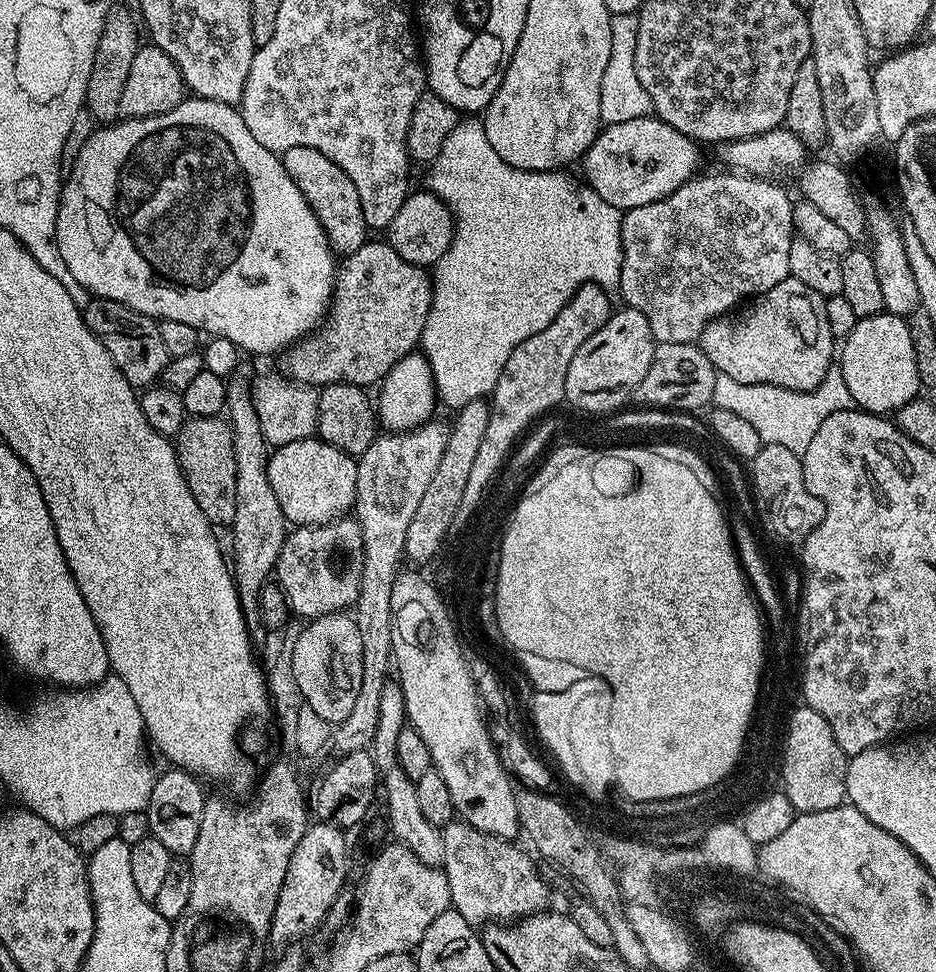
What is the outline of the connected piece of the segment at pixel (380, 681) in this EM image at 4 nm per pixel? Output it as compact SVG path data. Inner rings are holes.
M433 418L405 432L380 434L356 461L358 486L354 516L360 521L362 530L364 565L360 575L360 593L354 605L354 619L362 638L362 686L349 717L332 730L330 748L340 756L365 751L371 745L374 730L378 730L378 705L386 683L384 675L394 664L390 594L402 568L400 560L404 556L410 518L414 518L414 510L418 510L418 502L422 502L422 494L426 494L426 486L430 486L430 478L434 478L434 470L438 470L450 432L447 423Z

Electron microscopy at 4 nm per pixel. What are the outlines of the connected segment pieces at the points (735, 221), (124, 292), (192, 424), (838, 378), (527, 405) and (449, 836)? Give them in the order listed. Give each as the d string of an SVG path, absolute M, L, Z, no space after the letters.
M697 174L682 186L678 186L678 190L674 190L674 194L670 194L658 202L650 202L646 206L627 209L620 221L622 226L622 266L620 267L618 292L624 295L623 303L627 307L646 314L646 322L650 322L650 330L657 342L661 344L666 342L690 344L699 341L702 330L710 321L717 320L719 316L729 315L733 309L743 305L749 298L761 296L763 292L778 286L778 282L782 282L789 276L790 246L794 239L792 226L793 197L788 197L786 189L779 188L776 185L779 183L773 182L768 178L757 178L743 174L724 175L728 176L703 176L703 174Z
M186 98L174 106L174 110L157 116L137 120L124 118L97 127L86 146L82 146L70 175L63 181L56 219L56 241L70 274L74 274L74 282L82 285L93 297L125 304L130 310L151 316L157 322L186 322L186 326L194 326L209 337L230 338L230 342L240 347L241 353L253 352L256 356L283 353L320 327L328 313L338 271L338 260L326 234L310 202L306 202L302 190L294 186L294 178L286 174L283 159L277 153L266 150L266 146L250 134L250 126L246 126L239 107L199 98Z
M194 416L185 419L182 430L174 438L176 457L194 494L194 502L214 526L231 525L236 505L236 463L232 426L220 416Z
M833 366L826 378L812 392L786 390L782 386L769 384L734 382L734 378L717 375L712 404L722 410L739 414L743 420L750 422L750 426L758 430L758 438L764 444L786 446L786 450L794 450L801 454L806 450L806 446L810 446L818 426L822 426L822 422L826 422L830 414L853 407L846 378L842 378L842 370L838 366Z
M584 284L558 310L558 318L546 326L546 330L538 330L522 342L506 358L506 366L496 383L496 389L490 393L490 423L486 426L486 434L482 437L480 448L486 450L507 450L512 436L516 436L524 424L540 420L551 413L556 403L564 400L566 386L566 370L570 370L570 358L578 354L582 342L590 338L597 330L602 330L611 318L614 305L607 291L597 284Z
M453 820L443 825L442 871L447 875L447 885L450 886L452 908L466 922L475 928L483 927L489 922L514 922L525 916L535 915L543 911L549 904L550 892L547 884L532 864L529 856L513 841L498 839L494 835L486 835L461 820Z

